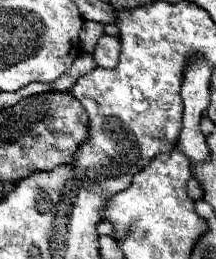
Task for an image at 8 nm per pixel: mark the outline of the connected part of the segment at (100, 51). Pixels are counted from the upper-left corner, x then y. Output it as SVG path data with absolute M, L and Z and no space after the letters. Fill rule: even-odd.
M104 34L94 50L94 60L98 62L100 68L114 68L118 64L120 56L120 40Z

